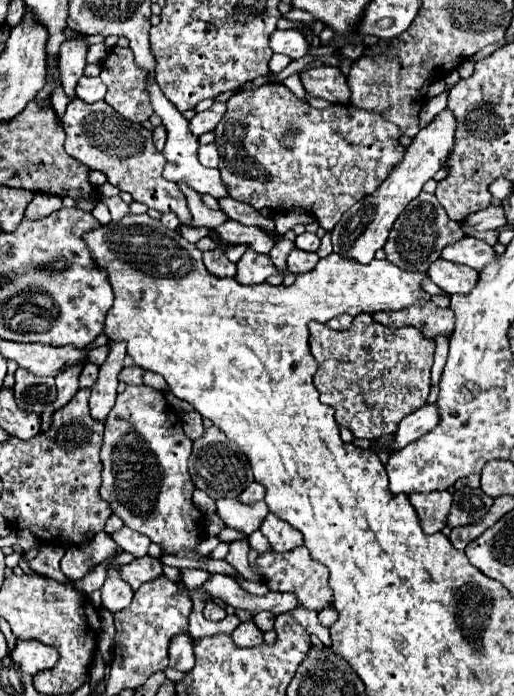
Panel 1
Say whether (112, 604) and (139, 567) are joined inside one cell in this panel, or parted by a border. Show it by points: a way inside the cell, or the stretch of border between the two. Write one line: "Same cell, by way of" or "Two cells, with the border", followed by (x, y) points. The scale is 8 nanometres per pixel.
Two cells, with the border (135, 557), (132, 562), (117, 565), (116, 568), (122, 580), (127, 582), (132, 587), (132, 590), (135, 591)

